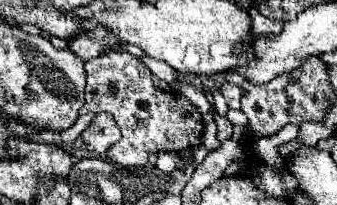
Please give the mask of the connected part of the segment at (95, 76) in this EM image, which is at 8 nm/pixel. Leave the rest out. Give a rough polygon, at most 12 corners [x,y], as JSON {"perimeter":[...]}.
{"perimeter":[[131,53],[85,63],[81,113],[109,113],[121,139],[107,159],[151,153],[201,145],[203,119],[161,91]]}

